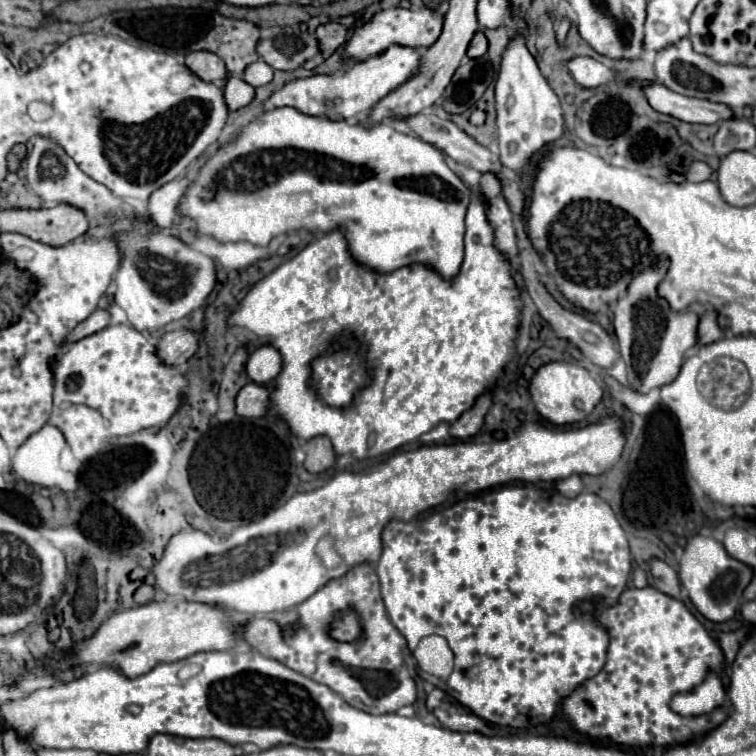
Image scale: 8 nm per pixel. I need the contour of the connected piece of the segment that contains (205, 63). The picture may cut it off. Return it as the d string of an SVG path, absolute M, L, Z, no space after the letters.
M209 51L189 53L185 57L185 63L203 81L219 83L219 81L225 81L227 79L227 67L225 67L223 59L217 57L215 53L209 53Z

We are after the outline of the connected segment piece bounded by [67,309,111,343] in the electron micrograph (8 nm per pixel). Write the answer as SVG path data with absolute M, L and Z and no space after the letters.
M97 309L95 313L91 313L83 323L79 323L79 325L73 329L73 333L67 337L67 343L79 341L79 339L83 339L83 337L87 337L87 335L91 335L91 333L97 333L97 331L105 329L105 327L109 325L109 321L111 321L109 309Z

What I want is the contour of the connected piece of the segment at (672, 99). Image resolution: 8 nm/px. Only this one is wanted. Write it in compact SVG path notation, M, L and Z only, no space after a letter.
M623 77L623 81L629 85L637 85L655 111L663 115L671 115L685 123L707 123L709 125L709 123L717 123L727 117L733 117L733 111L721 103L679 95L659 81L651 81L651 79L637 81L631 77Z

